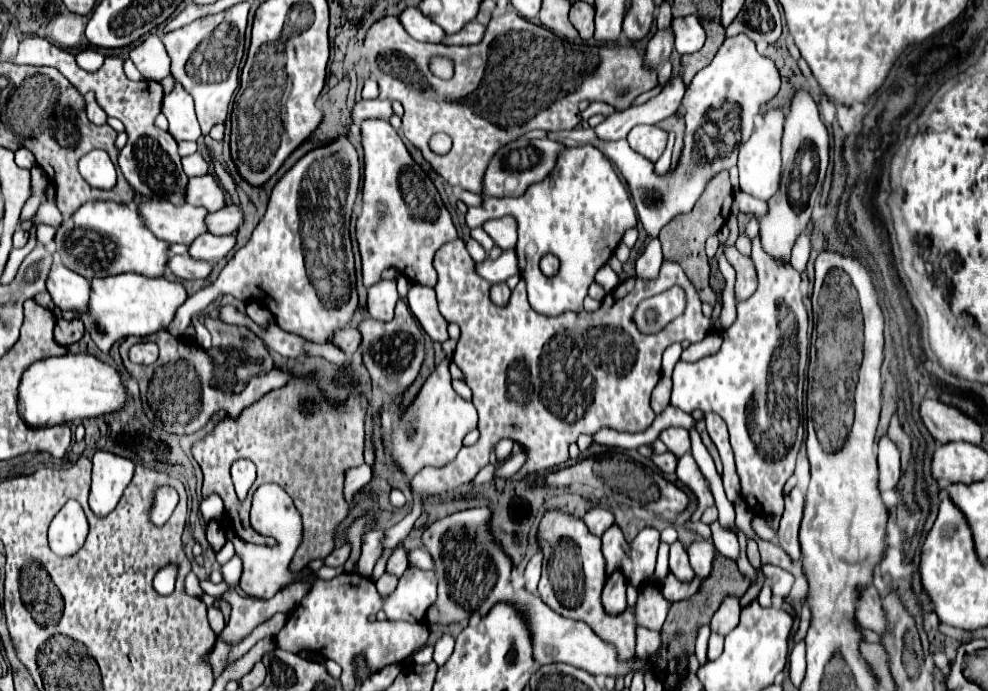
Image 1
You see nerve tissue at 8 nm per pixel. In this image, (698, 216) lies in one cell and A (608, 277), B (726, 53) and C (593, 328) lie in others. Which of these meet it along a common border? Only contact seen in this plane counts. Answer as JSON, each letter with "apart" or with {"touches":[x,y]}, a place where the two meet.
{"A":"apart","B":{"touches":[695,201]},"C":{"touches":[680,267]}}

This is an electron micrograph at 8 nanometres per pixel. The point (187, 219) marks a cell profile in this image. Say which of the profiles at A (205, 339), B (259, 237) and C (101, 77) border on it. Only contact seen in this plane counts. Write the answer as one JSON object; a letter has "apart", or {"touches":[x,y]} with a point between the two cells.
{"A":"apart","B":"apart","C":{"touches":[165,200]}}

